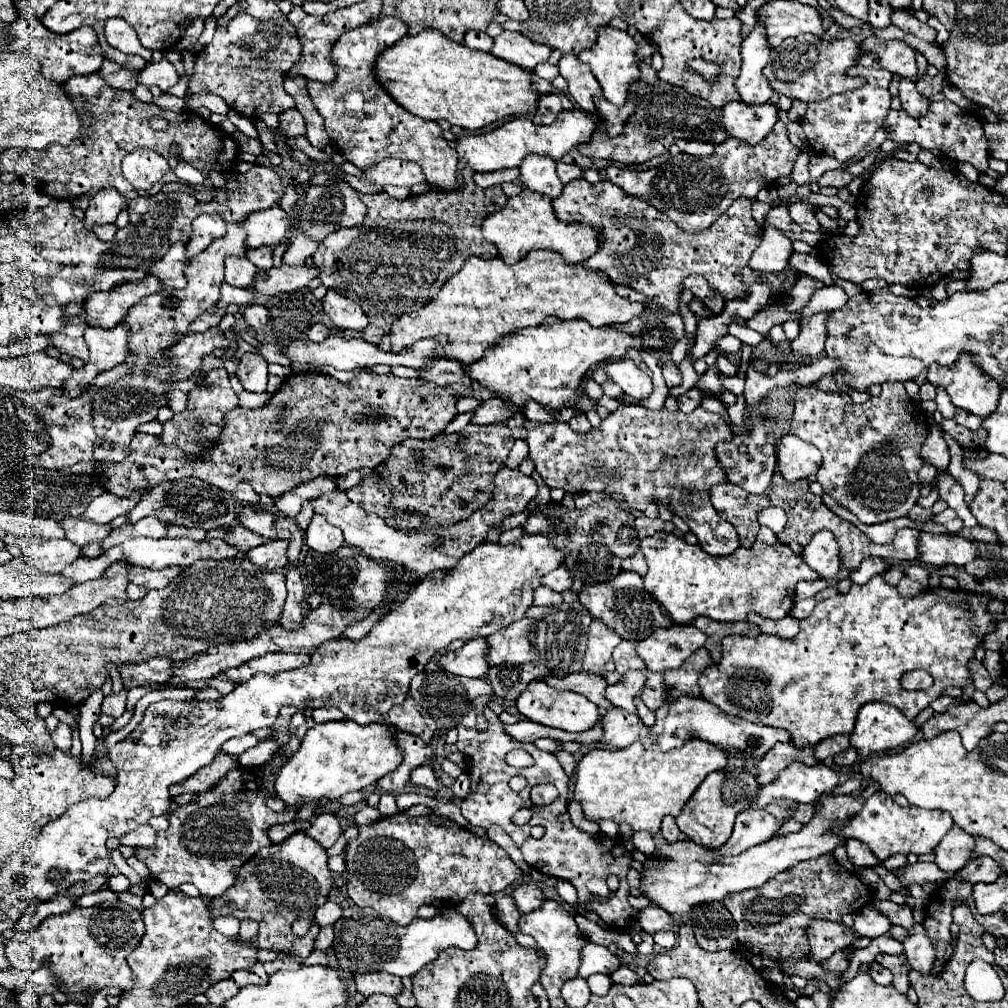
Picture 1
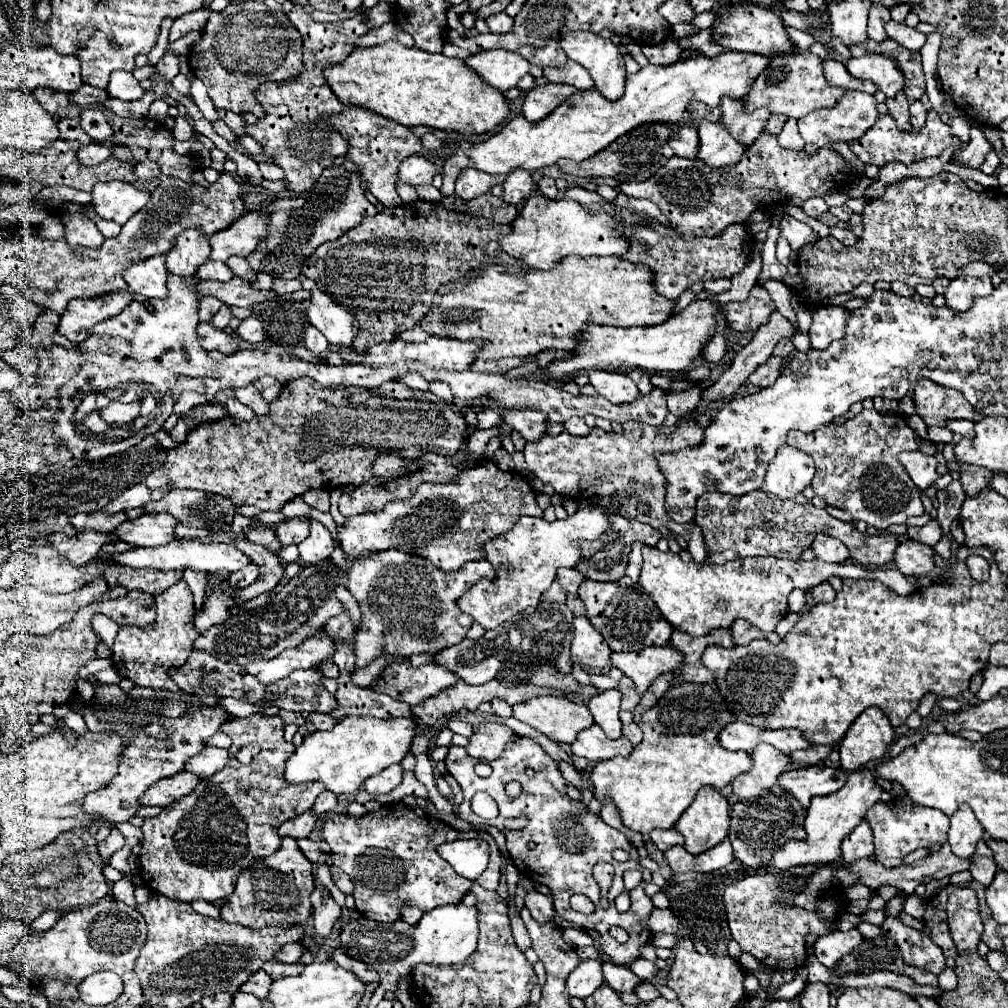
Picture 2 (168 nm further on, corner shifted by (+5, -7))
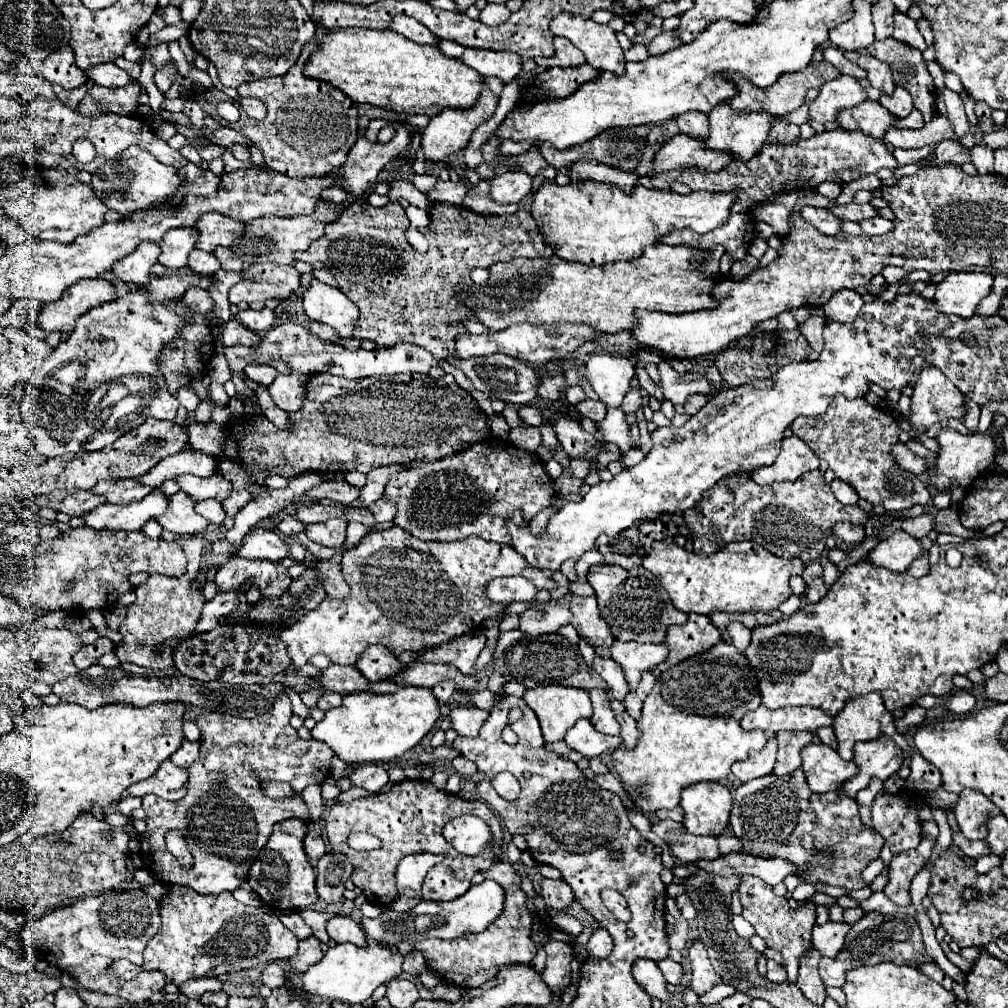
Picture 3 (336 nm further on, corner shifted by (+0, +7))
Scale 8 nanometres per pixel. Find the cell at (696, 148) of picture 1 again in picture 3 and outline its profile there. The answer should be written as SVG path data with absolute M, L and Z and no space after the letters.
M686 112L676 118L676 124L682 134L688 134L696 140L708 138L708 116L698 112Z

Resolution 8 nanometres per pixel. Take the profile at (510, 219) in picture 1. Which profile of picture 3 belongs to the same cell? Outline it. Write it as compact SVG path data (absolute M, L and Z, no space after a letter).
M544 182L532 200L532 216L542 230L544 236L548 236L548 242L554 250L554 254L562 260L574 260L588 266L598 266L614 260L630 260L634 256L640 256L646 246L656 244L656 238L680 228L690 228L698 234L706 234L718 226L722 226L730 216L730 206L734 202L734 194L718 194L718 192L690 192L686 196L676 192L660 192L654 188L636 186L634 194L622 194L618 186L606 186L602 182L580 182L578 186L566 184L558 186L554 182Z

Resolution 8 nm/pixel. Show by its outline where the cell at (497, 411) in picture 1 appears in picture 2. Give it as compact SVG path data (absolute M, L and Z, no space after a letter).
M517 410L517 412L505 412L505 422L511 424L527 442L537 442L547 434L549 418L545 412L537 410Z

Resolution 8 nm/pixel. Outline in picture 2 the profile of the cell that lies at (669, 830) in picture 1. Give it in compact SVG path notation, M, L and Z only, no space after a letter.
M655 828L655 830L651 830L649 836L651 836L653 844L655 844L659 850L671 848L671 846L675 846L675 844L683 844L683 836L681 836L681 832L677 832L675 828L669 828L669 830Z

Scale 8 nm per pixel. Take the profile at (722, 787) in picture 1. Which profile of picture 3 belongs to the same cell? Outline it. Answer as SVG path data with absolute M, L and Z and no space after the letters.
M698 782L682 790L684 826L690 834L720 836L730 820L732 796L720 782Z

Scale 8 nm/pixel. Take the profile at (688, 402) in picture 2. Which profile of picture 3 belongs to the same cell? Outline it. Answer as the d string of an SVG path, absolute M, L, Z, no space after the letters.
M690 394L690 398L688 398L682 406L676 406L676 412L678 412L678 414L690 414L690 416L692 416L692 414L696 414L706 402L708 402L708 398L706 398L704 394L702 394L702 396L700 396L700 394L694 394L694 396Z

